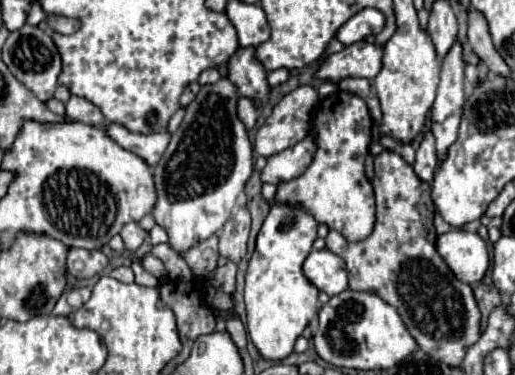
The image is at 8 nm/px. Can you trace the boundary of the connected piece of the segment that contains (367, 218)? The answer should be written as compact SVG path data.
M349 91L321 99L311 117L309 135L317 151L311 165L297 179L277 185L277 195L271 203L299 203L307 207L317 223L339 231L347 241L363 241L375 225L375 195L365 177L365 157L369 153L373 119L365 101Z

